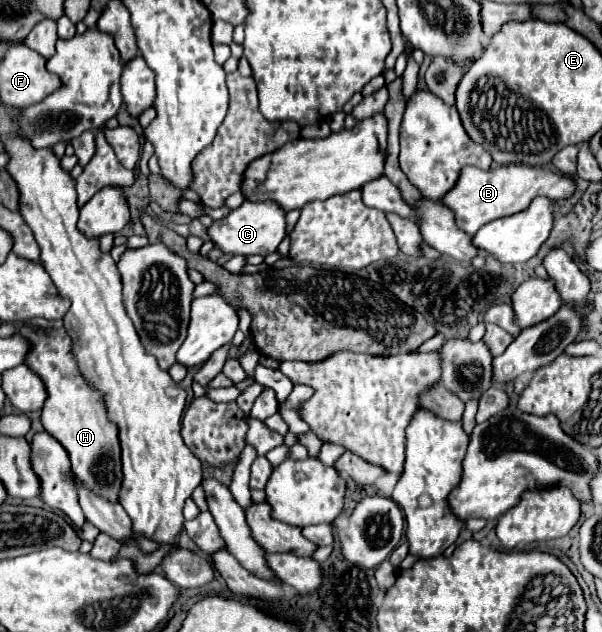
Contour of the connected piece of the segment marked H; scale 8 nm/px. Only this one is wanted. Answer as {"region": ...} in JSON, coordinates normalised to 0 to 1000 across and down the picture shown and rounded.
{"region":[[[66,502],[33,511],[27,530],[50,543],[40,578],[70,600],[80,622],[70,644],[73,679],[113,714],[126,755],[146,774],[193,796],[203,761],[196,682],[193,672],[179,663],[173,638],[166,638],[166,619],[153,619],[153,609],[140,600],[140,593],[133,593],[133,584],[126,581],[126,568],[120,562],[120,533],[113,524],[106,524],[103,508],[80,508]]]}

